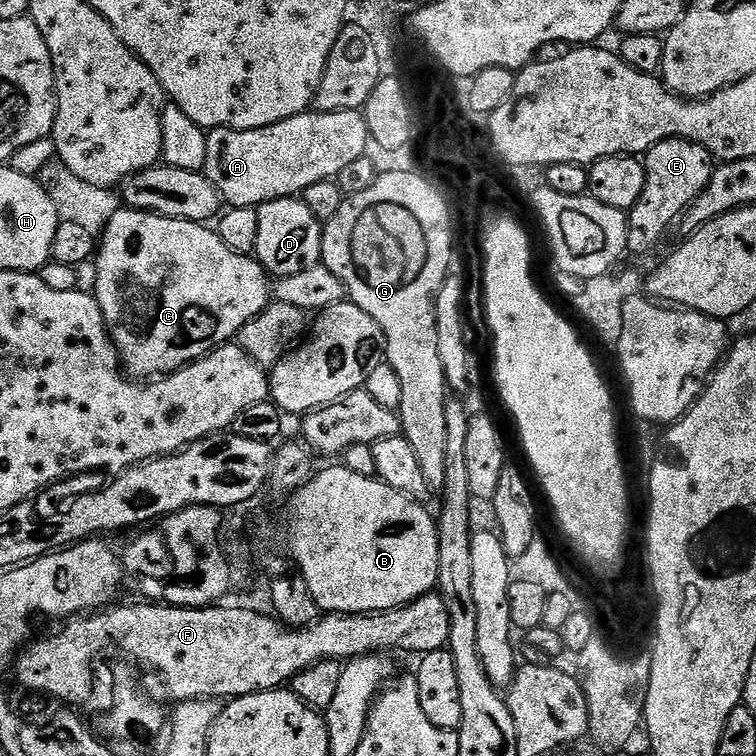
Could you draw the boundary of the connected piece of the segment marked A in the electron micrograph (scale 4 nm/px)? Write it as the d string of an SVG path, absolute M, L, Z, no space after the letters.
M309 110L258 130L211 129L203 173L214 182L225 205L257 209L268 200L299 197L314 182L339 177L341 170L366 155L368 148L370 137L363 111Z

